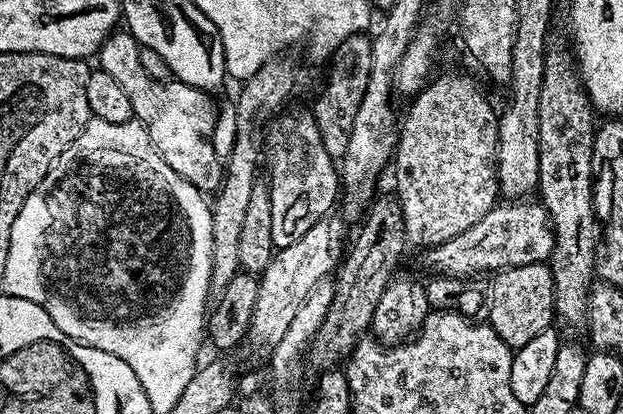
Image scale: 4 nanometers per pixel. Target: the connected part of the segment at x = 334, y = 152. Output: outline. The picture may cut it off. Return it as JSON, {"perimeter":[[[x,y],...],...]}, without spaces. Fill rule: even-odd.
{"perimeter":[[[367,33],[351,35],[335,50],[329,60],[331,72],[319,91],[319,97],[313,106],[317,129],[321,129],[321,141],[325,141],[325,150],[329,157],[342,160],[349,149],[349,137],[353,137],[353,124],[357,121],[357,109],[361,109],[361,97],[365,97],[365,85],[371,72],[371,41]]]}

